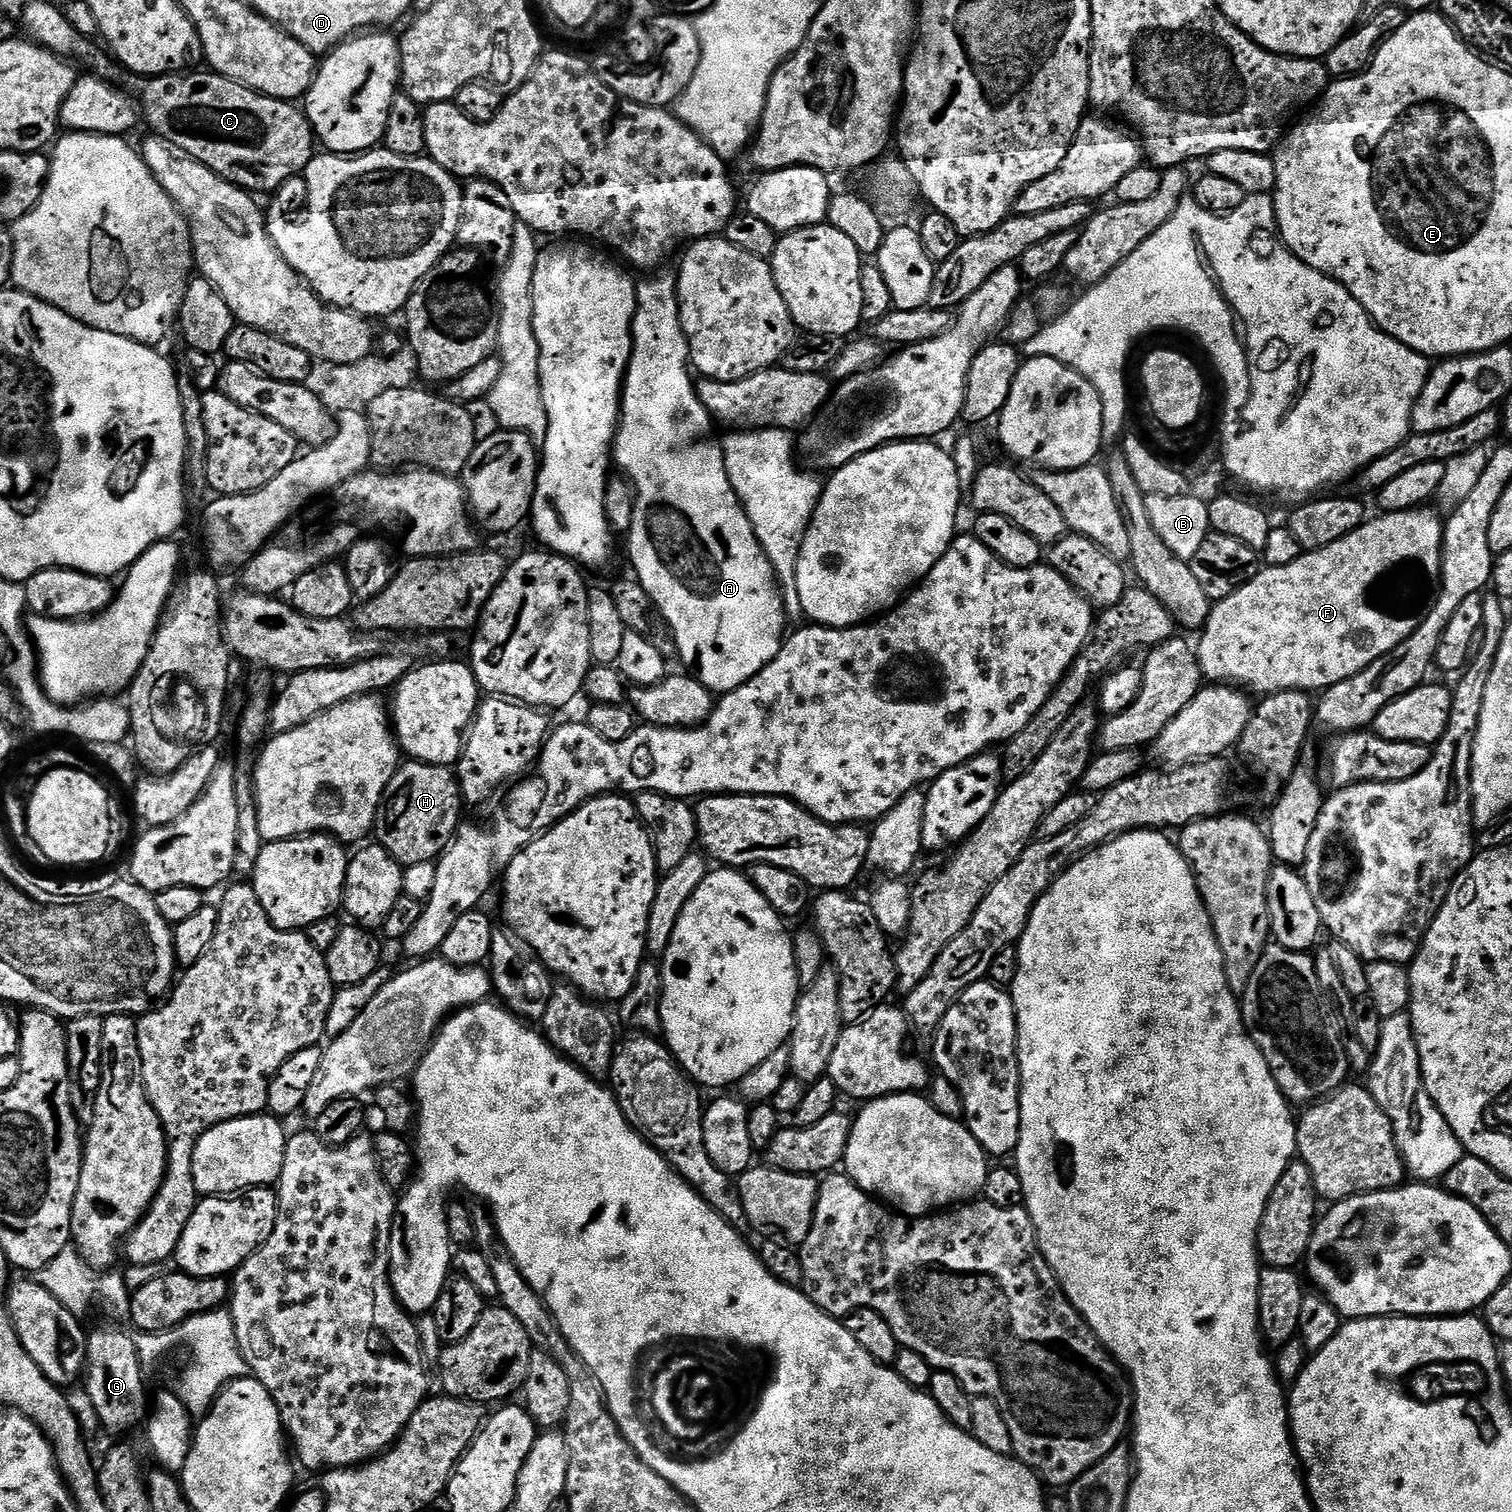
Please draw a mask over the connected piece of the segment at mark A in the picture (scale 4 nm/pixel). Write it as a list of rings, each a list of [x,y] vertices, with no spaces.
[[[665,270],[657,271],[649,280],[640,280],[636,286],[636,317],[632,323],[632,357],[628,363],[628,373],[624,376],[624,390],[620,398],[620,422],[616,430],[614,441],[614,464],[621,473],[626,474],[636,493],[636,505],[634,506],[634,522],[626,533],[628,540],[628,556],[632,559],[632,568],[635,579],[650,594],[650,598],[658,606],[658,610],[666,618],[666,622],[672,628],[672,636],[676,640],[676,651],[679,659],[684,659],[685,669],[691,670],[697,680],[701,680],[713,694],[733,692],[743,684],[748,684],[750,678],[754,678],[766,665],[780,653],[780,645],[786,639],[784,632],[784,598],[776,578],[776,571],[772,563],[766,558],[762,546],[752,529],[752,523],[736,491],[732,489],[730,478],[726,474],[726,462],[724,461],[724,449],[719,443],[712,441],[712,428],[714,421],[712,416],[702,406],[700,396],[696,393],[696,384],[692,380],[690,371],[690,353],[688,351],[688,338],[684,335],[684,328],[680,324],[680,297],[676,290],[677,277]]]

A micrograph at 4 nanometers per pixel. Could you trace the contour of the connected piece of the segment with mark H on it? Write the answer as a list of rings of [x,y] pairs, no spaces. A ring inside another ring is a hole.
[[[413,760],[405,761],[401,763],[399,770],[384,791],[380,814],[376,818],[375,839],[380,847],[385,848],[401,866],[417,864],[418,862],[433,862],[444,855],[456,835],[462,823],[461,806],[464,806],[464,799],[461,794],[459,777],[456,776],[451,767]]]

